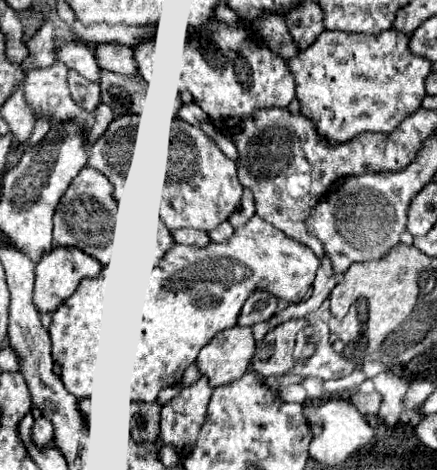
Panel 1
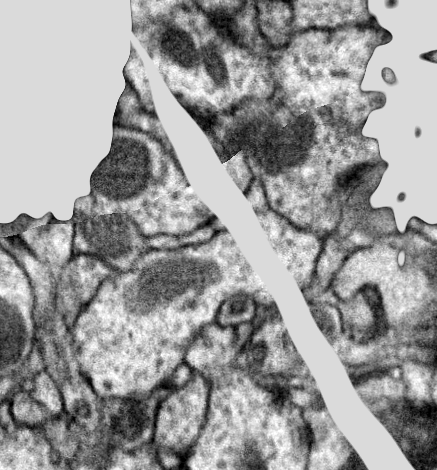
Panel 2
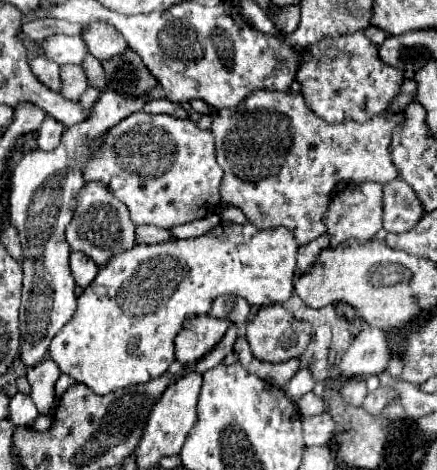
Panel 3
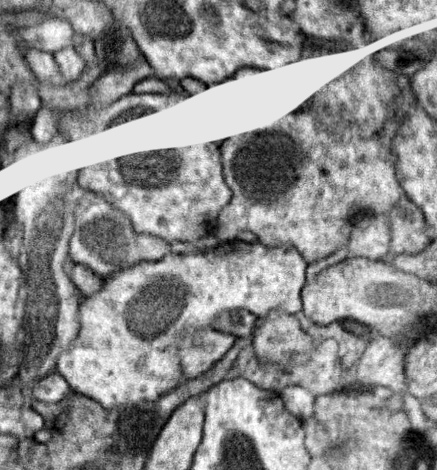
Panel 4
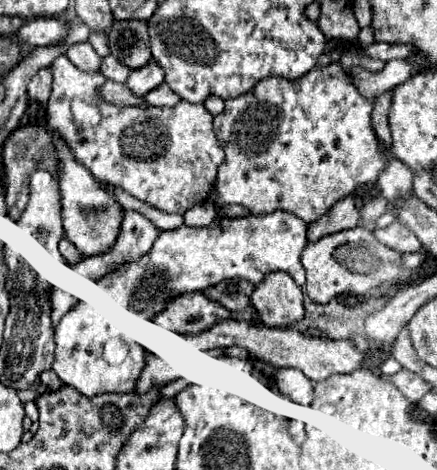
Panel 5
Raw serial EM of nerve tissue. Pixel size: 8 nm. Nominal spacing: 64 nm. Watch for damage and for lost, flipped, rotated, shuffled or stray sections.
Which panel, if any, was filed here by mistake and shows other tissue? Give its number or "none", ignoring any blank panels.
none

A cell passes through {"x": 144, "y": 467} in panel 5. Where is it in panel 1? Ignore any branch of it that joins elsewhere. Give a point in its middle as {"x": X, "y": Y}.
{"x": 181, "y": 421}

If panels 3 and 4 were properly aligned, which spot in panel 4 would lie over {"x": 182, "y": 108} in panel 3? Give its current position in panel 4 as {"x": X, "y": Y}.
{"x": 171, "y": 85}

